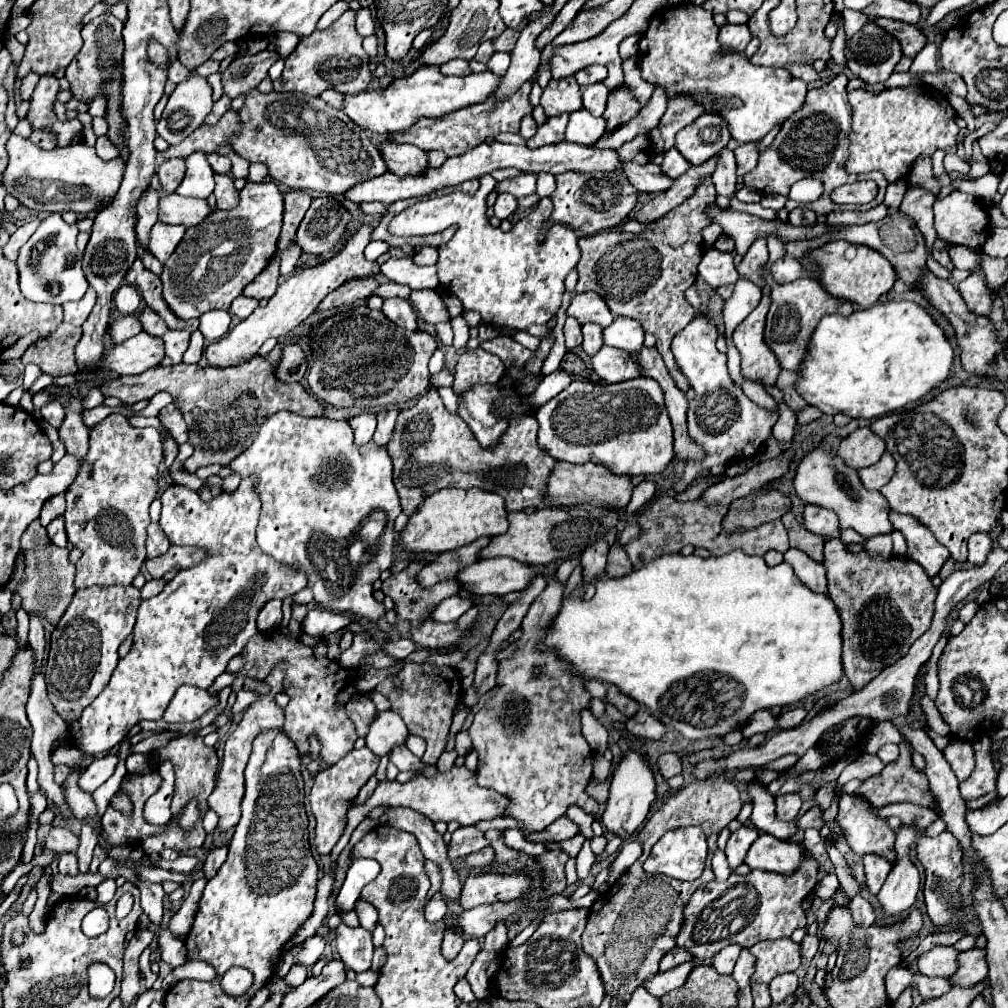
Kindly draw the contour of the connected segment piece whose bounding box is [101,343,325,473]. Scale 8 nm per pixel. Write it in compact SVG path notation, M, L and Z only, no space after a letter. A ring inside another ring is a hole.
M279 343L267 357L253 357L251 361L243 363L241 367L231 369L213 369L201 365L185 365L179 363L177 367L153 367L141 375L129 377L115 377L105 379L101 385L101 393L105 397L117 397L129 407L141 399L153 397L157 391L167 391L177 403L181 415L185 417L189 429L189 443L195 447L193 455L185 461L187 471L197 471L199 467L207 467L213 463L229 465L231 459L241 455L249 443L257 437L257 427L269 415L277 411L293 411L303 417L321 417L325 415L325 407L303 389L301 383L279 383L273 377L273 367L281 353Z

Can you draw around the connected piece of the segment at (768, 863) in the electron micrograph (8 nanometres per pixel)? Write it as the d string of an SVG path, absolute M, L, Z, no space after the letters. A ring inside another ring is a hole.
M761 833L759 839L751 845L745 863L751 869L773 871L781 875L793 875L797 867L801 867L801 859L805 859L807 851L801 843L773 839L773 835Z

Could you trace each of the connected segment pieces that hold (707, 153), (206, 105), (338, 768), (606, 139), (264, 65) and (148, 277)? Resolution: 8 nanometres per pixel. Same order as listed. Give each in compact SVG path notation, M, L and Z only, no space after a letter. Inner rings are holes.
M703 113L691 125L681 129L675 139L675 147L691 165L701 165L717 155L731 141L725 119L713 113Z
M189 71L189 75L177 83L175 91L171 93L165 111L157 121L157 135L169 145L177 145L189 137L211 113L211 93L213 89L207 79L195 71Z
M363 747L361 751L353 749L349 755L339 759L335 765L317 773L313 789L309 793L309 803L311 803L311 811L315 815L315 821L317 821L315 845L317 845L319 855L329 855L331 849L335 847L335 843L339 841L339 837L343 835L351 801L359 793L359 789L369 781L369 777L373 777L377 765L379 765L379 757L373 755L367 747Z
M655 87L651 99L647 101L647 105L641 107L639 113L632 120L621 127L617 127L615 131L603 133L603 137L597 143L593 143L591 147L618 149L623 143L630 141L637 135L651 132L655 125L659 123L661 115L665 113L667 103L669 103L669 95L665 95L665 91L661 91L661 87Z
M261 51L257 55L245 55L235 57L235 61L229 63L229 67L223 71L223 91L231 99L235 99L241 93L247 93L255 89L265 77L269 67L279 59L277 51Z
M135 259L135 265L129 269L129 273L127 273L127 283L135 285L135 287L141 291L145 303L147 303L153 311L157 311L157 313L165 319L165 323L167 323L171 329L184 329L191 331L191 333L198 329L198 318L192 318L188 321L177 319L177 315L173 315L173 311L169 311L169 309L165 307L165 301L161 299L161 279L159 279L157 275L153 275L151 271L147 271L147 269L143 267L141 259Z

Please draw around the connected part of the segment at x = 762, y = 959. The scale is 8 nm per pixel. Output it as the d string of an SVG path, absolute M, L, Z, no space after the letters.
M791 939L777 941L761 941L753 945L751 955L755 957L755 971L751 975L751 983L771 983L781 973L795 971L801 963L799 945Z

